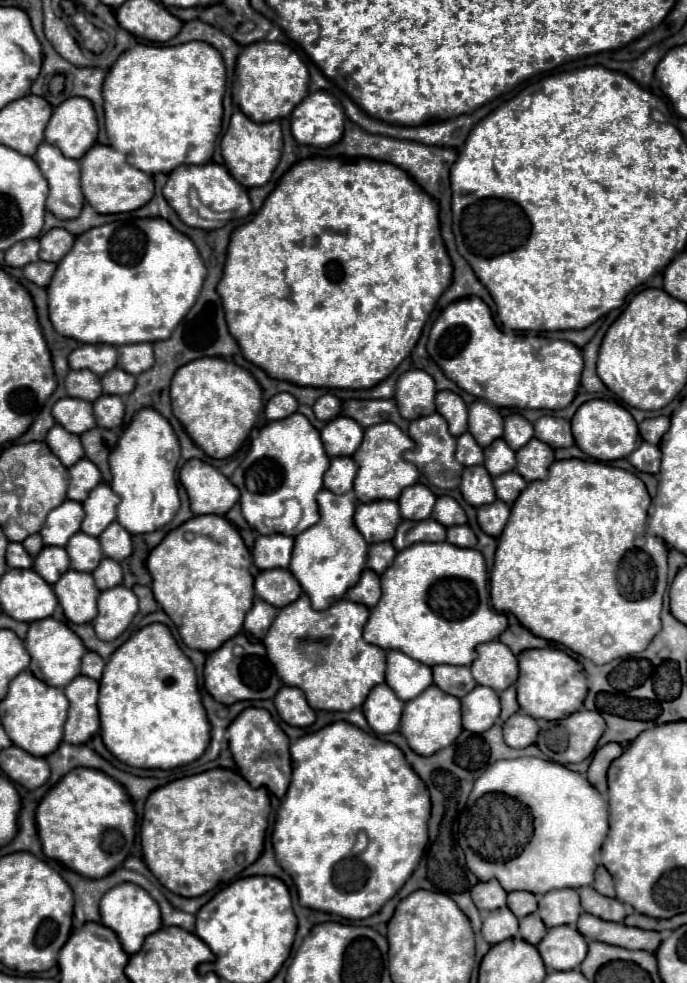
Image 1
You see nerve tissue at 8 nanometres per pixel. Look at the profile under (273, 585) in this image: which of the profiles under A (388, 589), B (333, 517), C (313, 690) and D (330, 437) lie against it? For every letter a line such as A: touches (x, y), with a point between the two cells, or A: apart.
A: apart
B: touches (295, 578)
C: touches (292, 602)
D: apart

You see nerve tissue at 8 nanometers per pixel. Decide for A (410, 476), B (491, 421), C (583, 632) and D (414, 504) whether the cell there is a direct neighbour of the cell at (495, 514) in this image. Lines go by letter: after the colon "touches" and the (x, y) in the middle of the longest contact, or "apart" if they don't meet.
A: apart
B: apart
C: touches (506, 522)
D: apart

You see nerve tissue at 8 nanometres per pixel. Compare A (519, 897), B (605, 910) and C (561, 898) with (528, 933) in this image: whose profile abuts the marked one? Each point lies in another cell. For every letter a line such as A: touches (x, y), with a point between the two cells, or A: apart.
A: touches (527, 914)
B: apart
C: touches (542, 920)

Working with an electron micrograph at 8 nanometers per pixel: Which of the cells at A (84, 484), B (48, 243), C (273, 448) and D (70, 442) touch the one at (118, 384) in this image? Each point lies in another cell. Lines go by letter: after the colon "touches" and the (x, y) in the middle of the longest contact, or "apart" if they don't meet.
A: apart
B: apart
C: apart
D: apart

